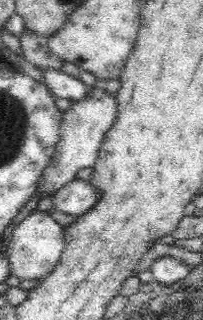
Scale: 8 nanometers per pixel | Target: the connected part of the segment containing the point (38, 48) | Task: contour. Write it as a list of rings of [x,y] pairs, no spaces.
[[[25,28],[22,35],[18,37],[23,58],[42,71],[46,68],[60,70],[63,61],[48,48],[48,39],[49,37],[35,35]]]

